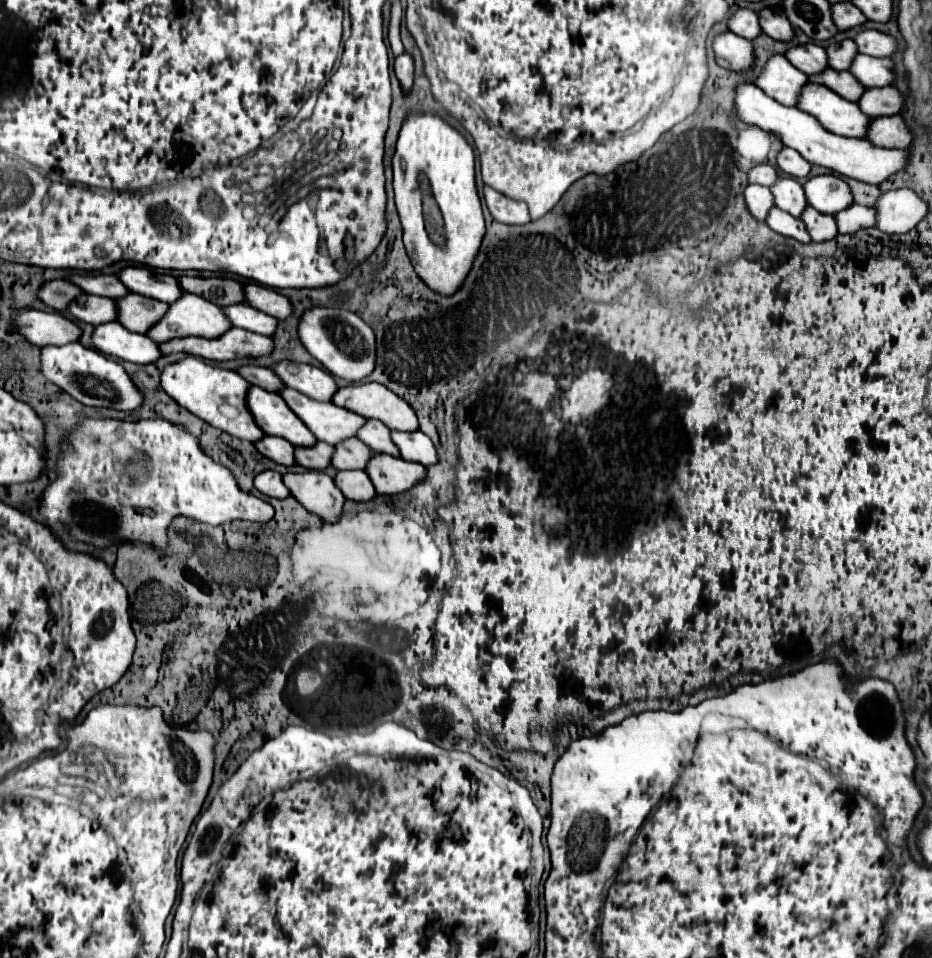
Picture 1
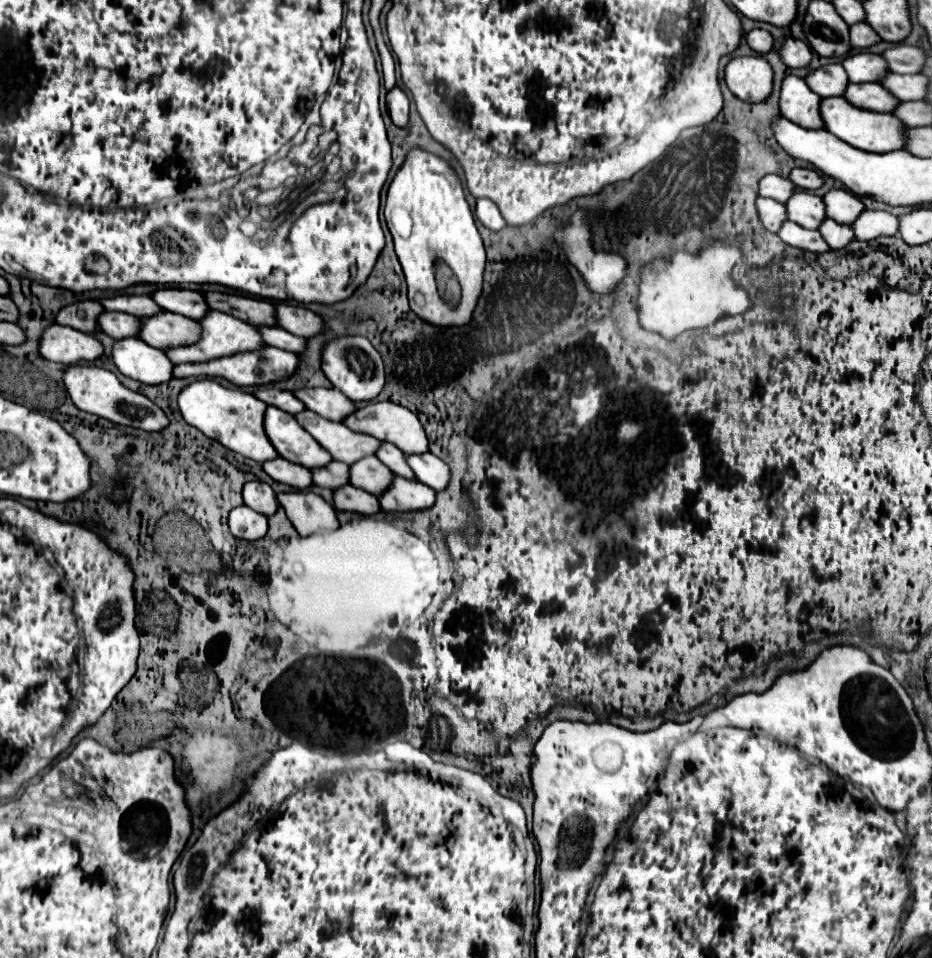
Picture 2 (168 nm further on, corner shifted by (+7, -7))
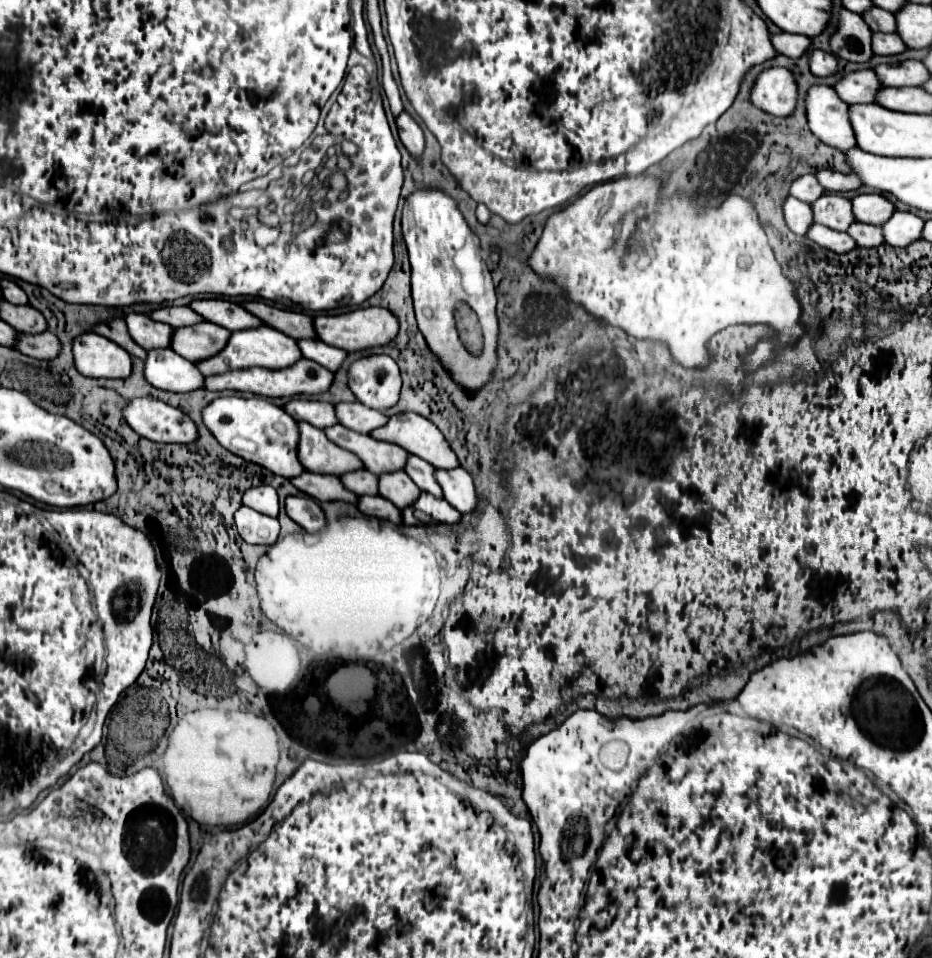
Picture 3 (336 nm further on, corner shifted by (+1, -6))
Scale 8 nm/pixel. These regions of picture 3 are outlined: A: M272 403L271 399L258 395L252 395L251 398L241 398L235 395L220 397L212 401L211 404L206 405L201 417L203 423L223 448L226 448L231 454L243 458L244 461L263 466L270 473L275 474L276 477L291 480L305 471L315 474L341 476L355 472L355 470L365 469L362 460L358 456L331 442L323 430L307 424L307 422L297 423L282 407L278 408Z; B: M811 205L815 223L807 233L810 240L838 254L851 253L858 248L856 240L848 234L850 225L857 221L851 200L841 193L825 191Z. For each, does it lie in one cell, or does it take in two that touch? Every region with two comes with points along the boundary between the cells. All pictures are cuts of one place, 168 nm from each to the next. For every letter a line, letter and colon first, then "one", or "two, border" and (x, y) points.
A: two, border (298, 423), (297, 457), (305, 470)
B: two, border (815, 223), (822, 223), (832, 229), (847, 231)

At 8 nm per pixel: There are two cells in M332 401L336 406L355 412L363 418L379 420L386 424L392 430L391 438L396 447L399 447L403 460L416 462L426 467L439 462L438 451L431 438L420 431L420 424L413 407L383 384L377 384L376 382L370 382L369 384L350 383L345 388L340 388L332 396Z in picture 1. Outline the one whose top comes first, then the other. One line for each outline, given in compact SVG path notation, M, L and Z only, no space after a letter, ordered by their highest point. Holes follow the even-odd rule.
M376 382L350 383L332 396L336 406L345 408L366 419L379 420L391 430L420 431L413 407L406 400Z
M392 430L391 438L396 447L399 447L403 460L416 462L426 467L439 462L438 451L431 438L424 432L400 432Z

